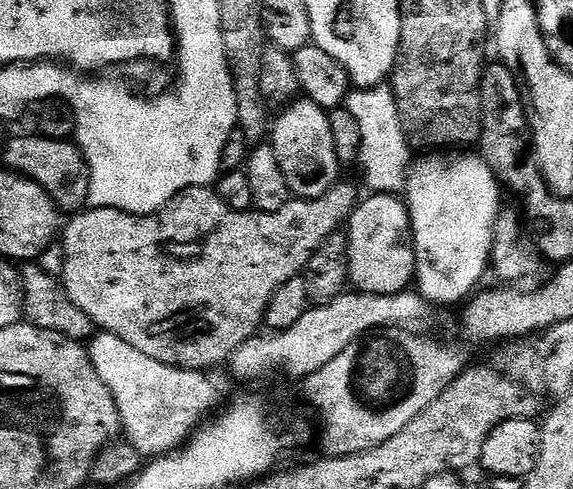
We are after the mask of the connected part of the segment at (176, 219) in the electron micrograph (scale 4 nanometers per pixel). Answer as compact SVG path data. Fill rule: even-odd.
M338 183L333 186L332 189L328 189L322 197L311 197L308 199L290 199L283 208L279 211L271 211L270 213L262 213L260 211L246 211L244 209L232 209L227 207L227 203L223 203L223 199L217 194L216 188L206 187L203 185L193 185L189 189L185 189L182 193L177 193L165 206L157 213L146 213L144 215L140 213L121 213L117 209L94 209L92 207L86 208L84 211L78 212L76 215L68 218L67 224L63 229L63 244L65 247L65 266L61 272L63 282L65 281L65 289L63 285L63 293L67 298L70 305L79 307L87 316L91 318L94 326L97 326L100 330L110 333L111 335L119 335L119 339L127 339L127 343L131 343L131 347L138 348L139 351L143 351L145 355L151 355L153 359L159 359L161 363L167 363L171 367L179 367L180 369L200 369L202 371L213 371L216 365L221 365L230 360L239 347L243 347L243 343L247 343L247 339L258 336L259 330L262 328L265 312L267 307L271 303L271 299L275 295L275 291L279 291L279 287L283 287L283 283L287 283L291 279L302 276L307 267L307 263L311 259L311 255L315 255L315 251L323 243L323 239L327 239L327 235L338 232L348 222L349 216L353 214L354 209L359 204L359 196L357 197L357 189L353 185L344 185L344 183Z

